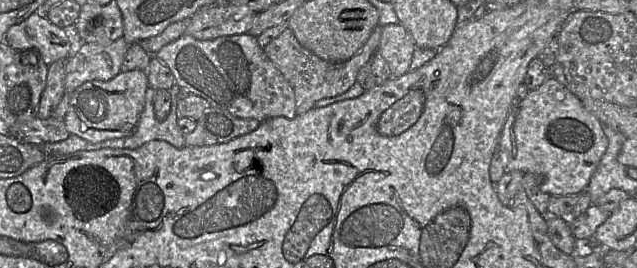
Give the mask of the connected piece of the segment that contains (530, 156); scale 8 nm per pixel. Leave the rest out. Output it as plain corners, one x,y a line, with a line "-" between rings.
554,77
548,78
542,85
534,90
530,90
526,97
520,101
519,103
514,103
504,127
501,132
500,140
499,140
499,150
506,154
506,171
520,171
523,174
535,174
538,176
542,176
544,182
540,185
540,190
548,193
550,196
566,196
566,195
574,195
577,196
578,194
586,191
591,176
595,171
600,159
604,155
606,149
608,147
608,139
604,133
603,125
598,120
598,118
587,111
580,99
575,96
572,92
570,92
563,84
561,84
557,79

